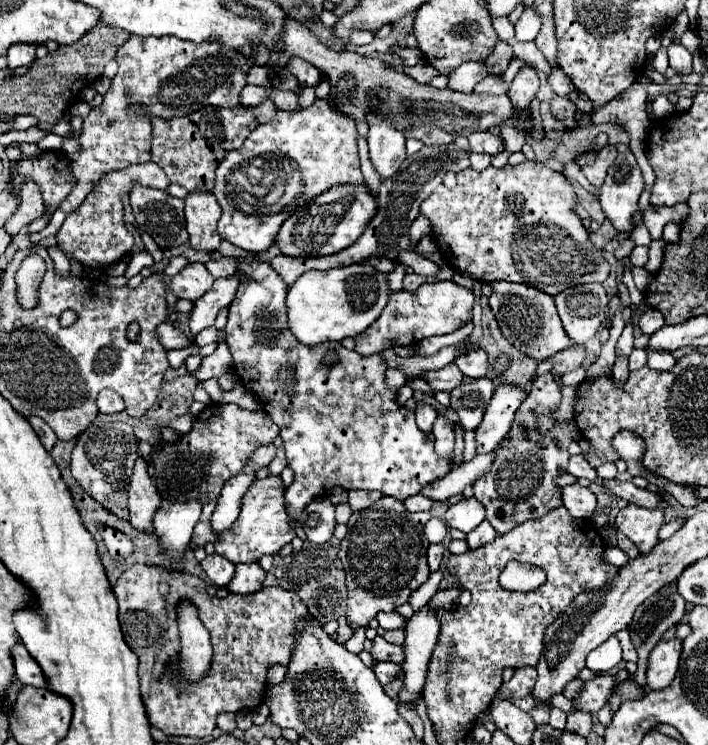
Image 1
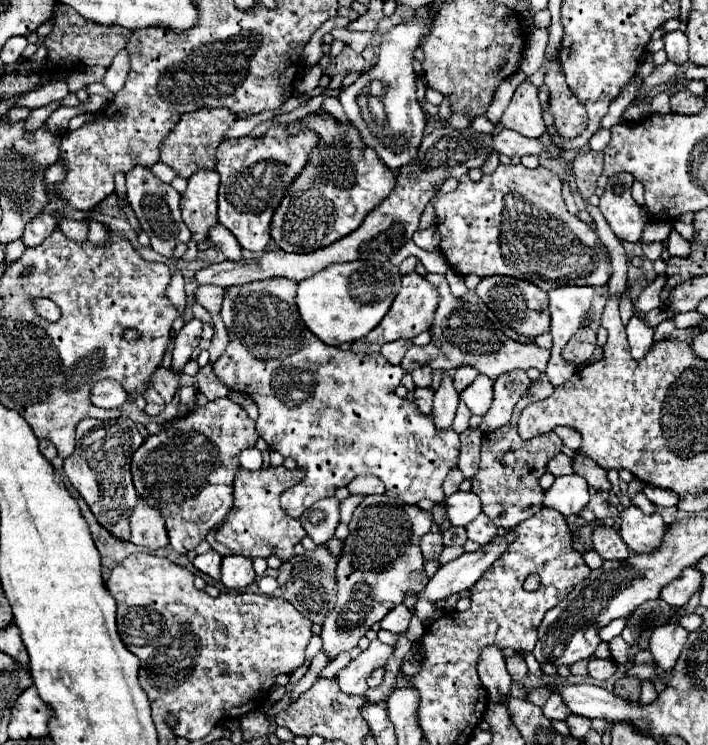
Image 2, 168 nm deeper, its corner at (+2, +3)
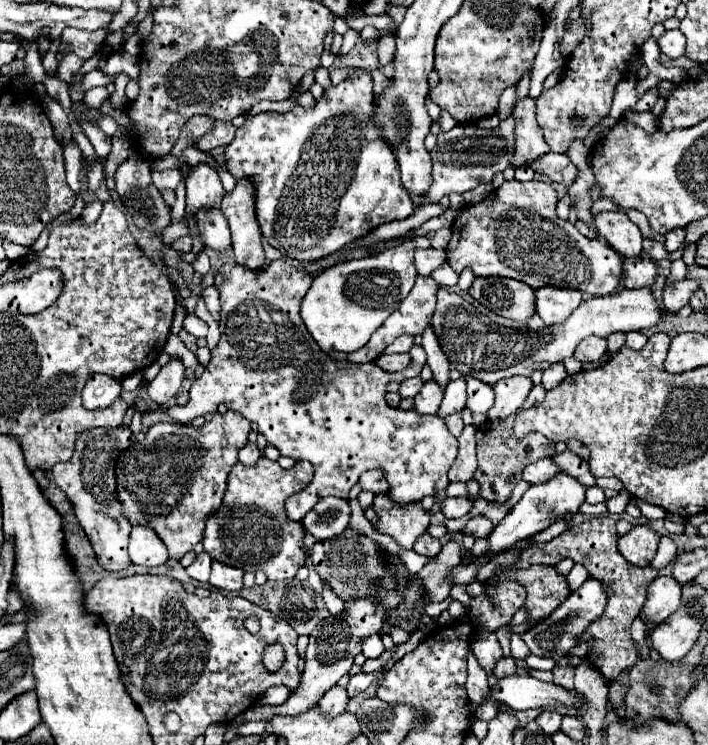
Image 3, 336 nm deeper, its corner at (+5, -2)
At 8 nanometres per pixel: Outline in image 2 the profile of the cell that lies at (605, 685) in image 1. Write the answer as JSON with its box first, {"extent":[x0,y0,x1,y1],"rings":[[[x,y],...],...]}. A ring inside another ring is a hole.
{"extent":[542,690,570,720],"rings":[[[554,690],[552,694],[550,694],[550,698],[548,698],[548,702],[546,702],[546,706],[542,708],[544,710],[544,716],[546,718],[558,718],[558,720],[566,720],[568,716],[570,716],[570,708],[564,704],[564,700],[562,700],[562,696],[560,696],[560,692],[558,690]]]}

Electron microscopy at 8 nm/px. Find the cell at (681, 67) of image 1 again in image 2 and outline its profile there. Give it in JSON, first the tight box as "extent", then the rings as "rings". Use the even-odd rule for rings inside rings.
{"extent":[664,30,688,64],"rings":[[[682,30],[668,32],[664,36],[664,50],[668,54],[668,60],[674,64],[686,64],[688,62],[688,40]]]}

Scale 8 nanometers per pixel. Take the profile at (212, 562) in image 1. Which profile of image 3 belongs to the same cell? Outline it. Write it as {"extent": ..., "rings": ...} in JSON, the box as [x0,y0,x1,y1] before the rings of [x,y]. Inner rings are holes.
{"extent":[187,551,211,583],"rings":[[[205,551],[201,555],[197,555],[197,559],[187,567],[187,573],[191,579],[195,579],[199,583],[207,583],[209,573],[211,573],[211,557]]]}

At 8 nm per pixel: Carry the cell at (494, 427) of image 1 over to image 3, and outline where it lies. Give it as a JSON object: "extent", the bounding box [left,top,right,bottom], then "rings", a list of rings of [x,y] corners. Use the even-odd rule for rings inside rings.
{"extent":[487,377,533,419],"rings":[[[509,377],[493,385],[495,405],[489,409],[487,419],[507,419],[511,413],[517,413],[523,407],[533,383],[529,377]]]}

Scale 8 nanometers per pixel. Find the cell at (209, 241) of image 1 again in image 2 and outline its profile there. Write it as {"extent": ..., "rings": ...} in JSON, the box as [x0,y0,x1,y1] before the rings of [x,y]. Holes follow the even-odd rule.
{"extent":[180,170,218,242],"rings":[[[214,170],[196,172],[188,180],[188,188],[180,198],[182,220],[192,232],[192,240],[204,242],[210,228],[216,226],[216,194],[218,194],[218,174]]]}

